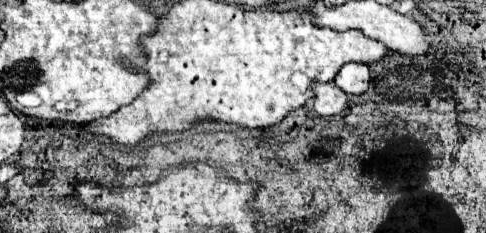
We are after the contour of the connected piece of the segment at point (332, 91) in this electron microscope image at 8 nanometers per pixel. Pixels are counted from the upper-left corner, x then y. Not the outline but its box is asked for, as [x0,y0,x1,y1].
[314,82,348,116]

